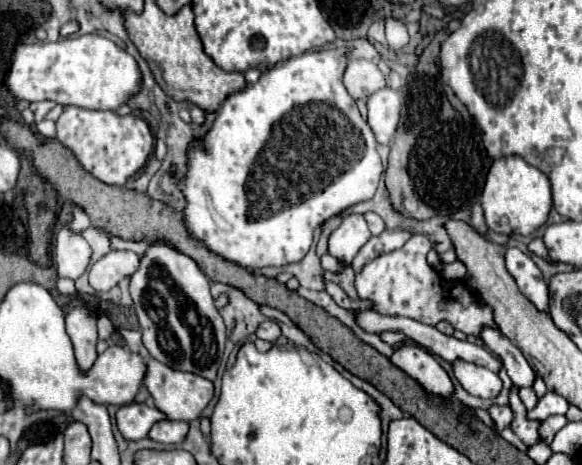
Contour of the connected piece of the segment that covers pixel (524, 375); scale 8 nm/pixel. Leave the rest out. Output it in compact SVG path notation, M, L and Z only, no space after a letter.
M485 327L481 333L481 341L497 355L503 359L505 371L511 377L511 381L517 387L529 387L533 389L533 383L537 379L535 371L531 369L531 365L527 363L527 359L523 357L523 353L511 343L507 341L507 337L503 337L497 329Z

